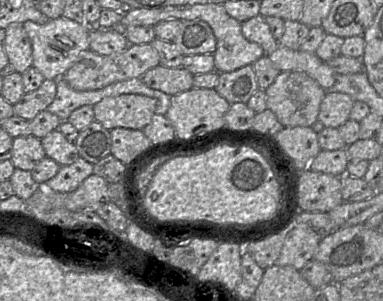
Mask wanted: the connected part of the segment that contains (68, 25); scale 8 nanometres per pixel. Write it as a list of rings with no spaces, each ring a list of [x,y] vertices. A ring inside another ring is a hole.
[[[65,17],[49,19],[45,23],[26,21],[21,23],[27,32],[32,46],[32,67],[38,70],[45,79],[61,78],[74,63],[81,52],[89,50],[89,36],[92,27],[77,23]]]

